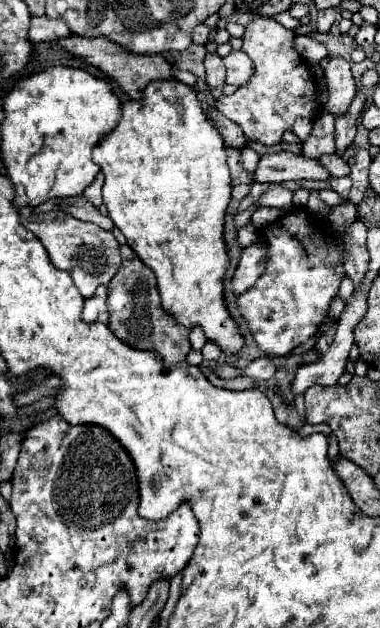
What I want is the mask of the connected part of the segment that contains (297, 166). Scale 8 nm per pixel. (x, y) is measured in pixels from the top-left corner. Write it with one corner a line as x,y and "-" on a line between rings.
279,151
273,155
265,155
259,161
259,169
255,171
255,179
259,183
281,183
281,181
299,181
299,179
321,179
329,181
331,175
329,171
317,161
317,159
305,159
303,155
293,155
289,151

